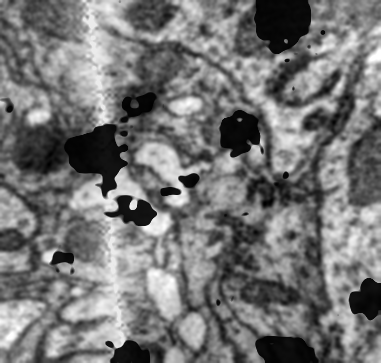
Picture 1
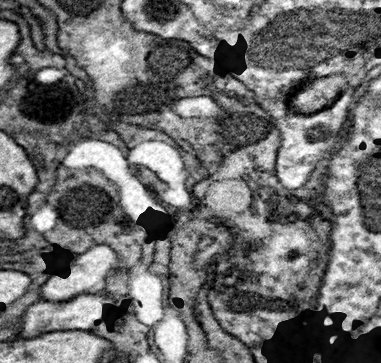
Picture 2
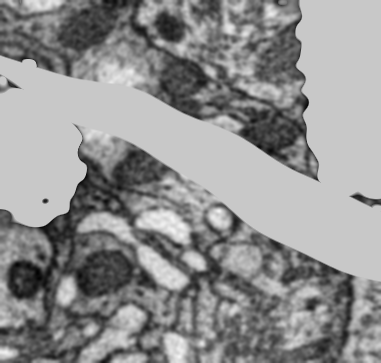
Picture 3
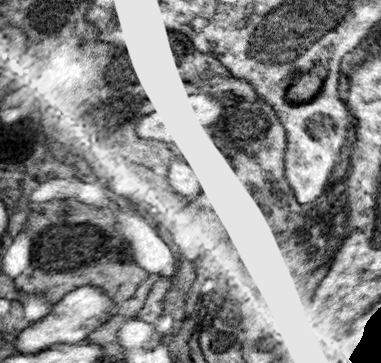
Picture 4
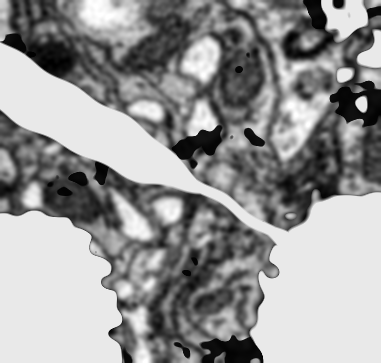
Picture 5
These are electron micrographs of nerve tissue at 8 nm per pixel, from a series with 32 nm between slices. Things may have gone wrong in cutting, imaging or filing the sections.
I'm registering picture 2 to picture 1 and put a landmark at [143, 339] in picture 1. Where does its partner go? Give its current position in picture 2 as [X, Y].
[118, 342]

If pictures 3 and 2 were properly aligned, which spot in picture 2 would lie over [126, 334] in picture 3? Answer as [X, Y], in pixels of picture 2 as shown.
[96, 277]

